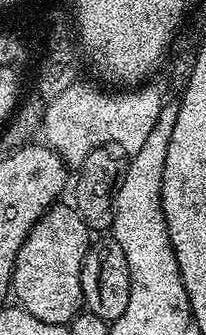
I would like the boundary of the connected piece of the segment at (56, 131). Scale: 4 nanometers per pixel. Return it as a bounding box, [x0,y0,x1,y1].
[41,80,164,169]

